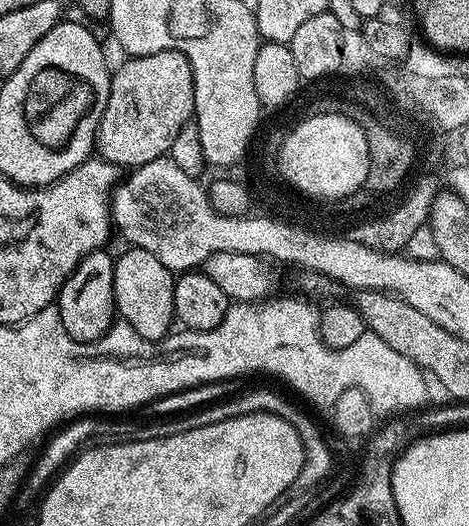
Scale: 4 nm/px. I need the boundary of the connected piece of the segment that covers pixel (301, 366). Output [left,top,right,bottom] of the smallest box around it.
[222,297,427,415]

